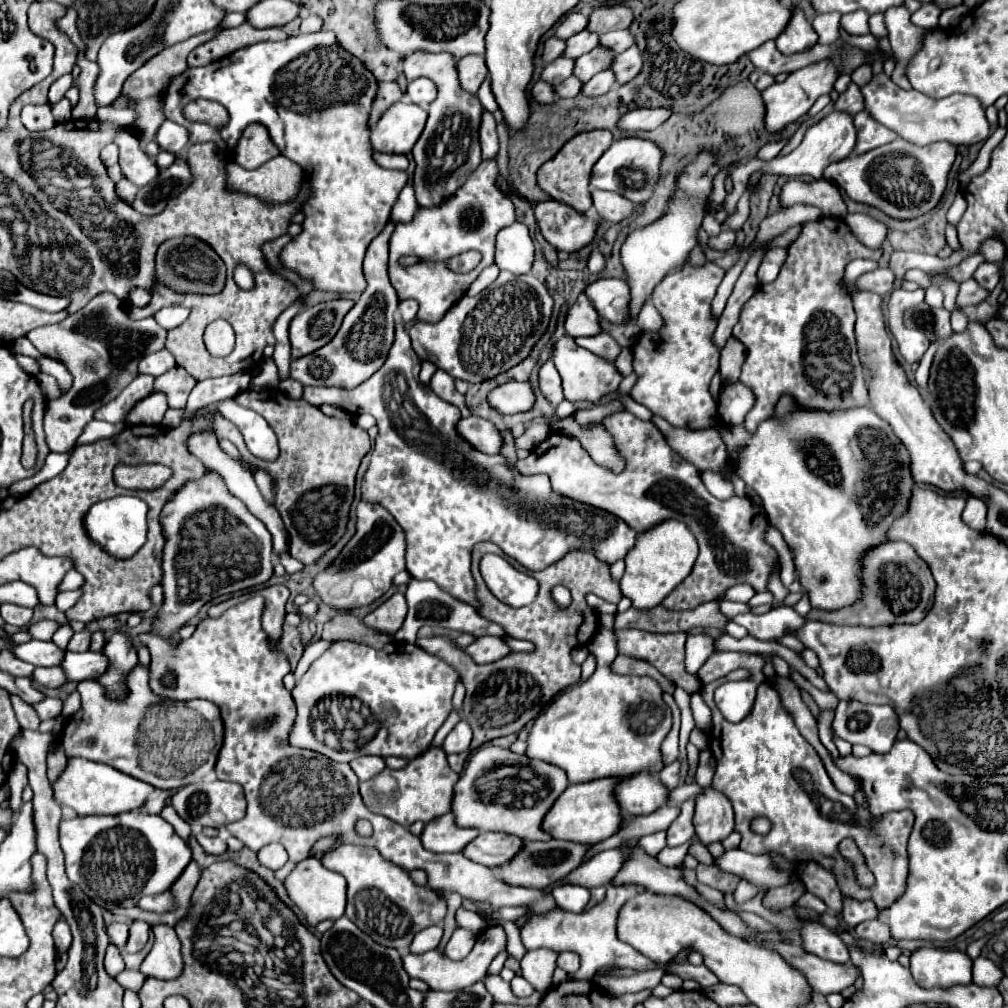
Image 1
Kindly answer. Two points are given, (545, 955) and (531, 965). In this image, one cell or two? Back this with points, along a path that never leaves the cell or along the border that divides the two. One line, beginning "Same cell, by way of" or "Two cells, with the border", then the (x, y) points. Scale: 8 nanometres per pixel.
Same cell, by way of (539, 964)

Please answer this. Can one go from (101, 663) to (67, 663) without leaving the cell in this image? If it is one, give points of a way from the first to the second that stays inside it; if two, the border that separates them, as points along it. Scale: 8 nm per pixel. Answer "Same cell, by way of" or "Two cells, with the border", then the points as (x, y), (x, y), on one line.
Same cell, by way of (89, 667)

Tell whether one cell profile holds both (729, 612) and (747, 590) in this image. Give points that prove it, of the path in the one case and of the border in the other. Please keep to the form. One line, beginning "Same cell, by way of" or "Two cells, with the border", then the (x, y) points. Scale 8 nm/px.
Two cells, with the border (719, 598), (721, 600), (731, 600), (731, 602), (741, 602), (743, 604), (748, 603)

